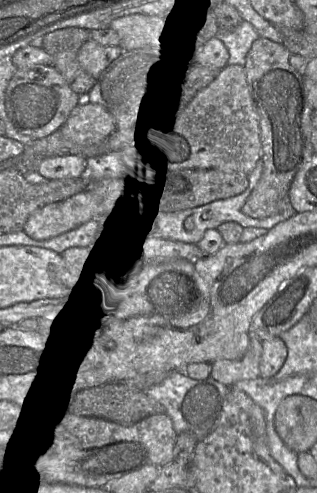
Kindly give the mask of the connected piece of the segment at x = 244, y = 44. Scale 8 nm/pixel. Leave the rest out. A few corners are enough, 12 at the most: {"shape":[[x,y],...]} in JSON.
{"shape":[[248,21],[221,31],[229,49],[228,64],[245,65],[260,36]]}

